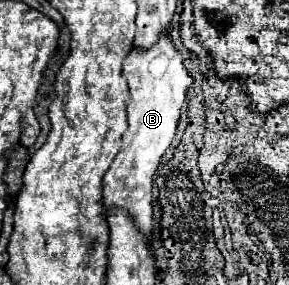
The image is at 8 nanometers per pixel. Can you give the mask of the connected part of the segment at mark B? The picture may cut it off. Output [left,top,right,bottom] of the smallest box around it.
[102,35,192,257]

